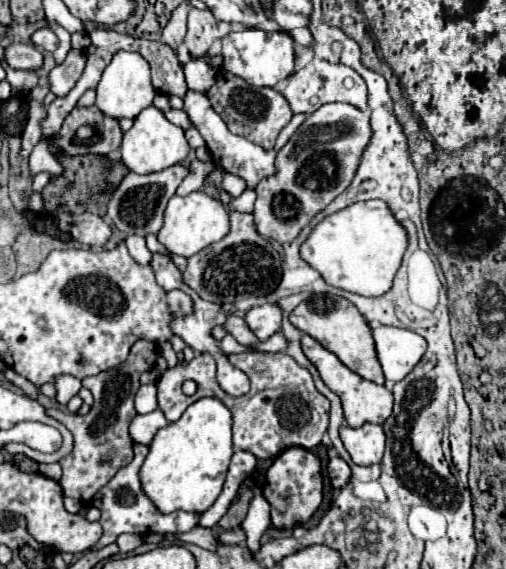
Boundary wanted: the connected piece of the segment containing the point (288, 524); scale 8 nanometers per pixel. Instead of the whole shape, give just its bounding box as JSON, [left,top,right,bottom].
[262,447,322,529]

